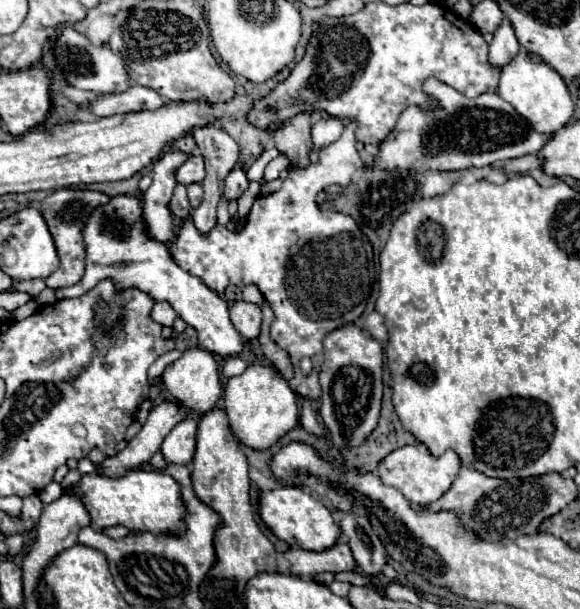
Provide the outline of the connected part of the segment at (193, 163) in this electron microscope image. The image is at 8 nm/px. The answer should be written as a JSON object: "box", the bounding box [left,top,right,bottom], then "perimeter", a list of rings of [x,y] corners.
{"box":[176,154,204,186],"perimeter":[[[192,154],[192,156],[176,170],[176,180],[178,180],[180,184],[184,184],[184,186],[204,180],[204,160],[200,158],[200,154]]]}

